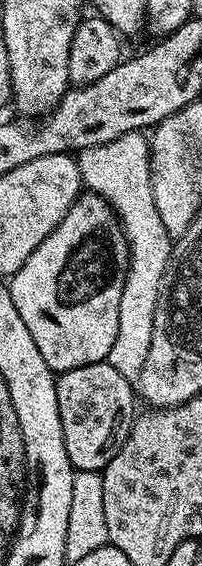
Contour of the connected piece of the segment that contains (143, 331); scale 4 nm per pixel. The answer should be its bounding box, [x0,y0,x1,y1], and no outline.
[76,132,174,383]

